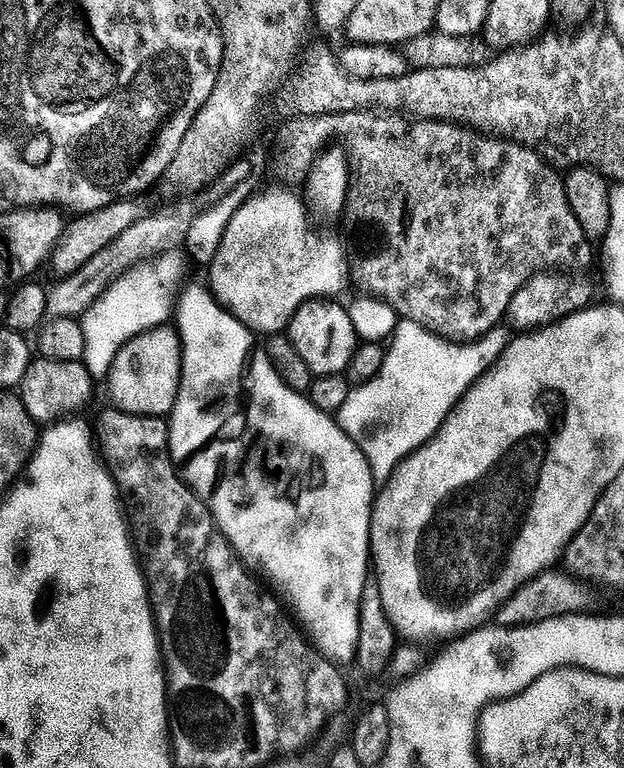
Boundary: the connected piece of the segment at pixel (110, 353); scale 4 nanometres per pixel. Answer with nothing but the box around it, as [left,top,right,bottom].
[82,250,186,377]

